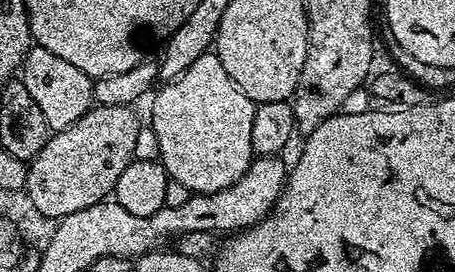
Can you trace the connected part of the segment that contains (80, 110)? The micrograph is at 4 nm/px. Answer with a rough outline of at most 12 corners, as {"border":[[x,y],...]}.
{"border":[[32,45],[21,81],[48,131],[93,105],[93,79]]}

